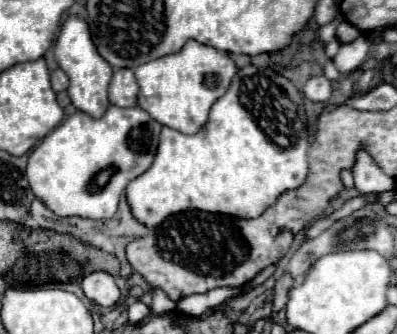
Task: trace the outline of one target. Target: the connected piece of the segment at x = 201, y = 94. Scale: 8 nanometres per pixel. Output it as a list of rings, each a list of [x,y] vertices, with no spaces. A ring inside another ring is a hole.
[[[189,40],[181,52],[135,68],[141,88],[137,102],[159,124],[183,134],[197,134],[207,124],[211,106],[229,90],[235,74],[237,66],[225,52],[217,52],[215,48]]]

